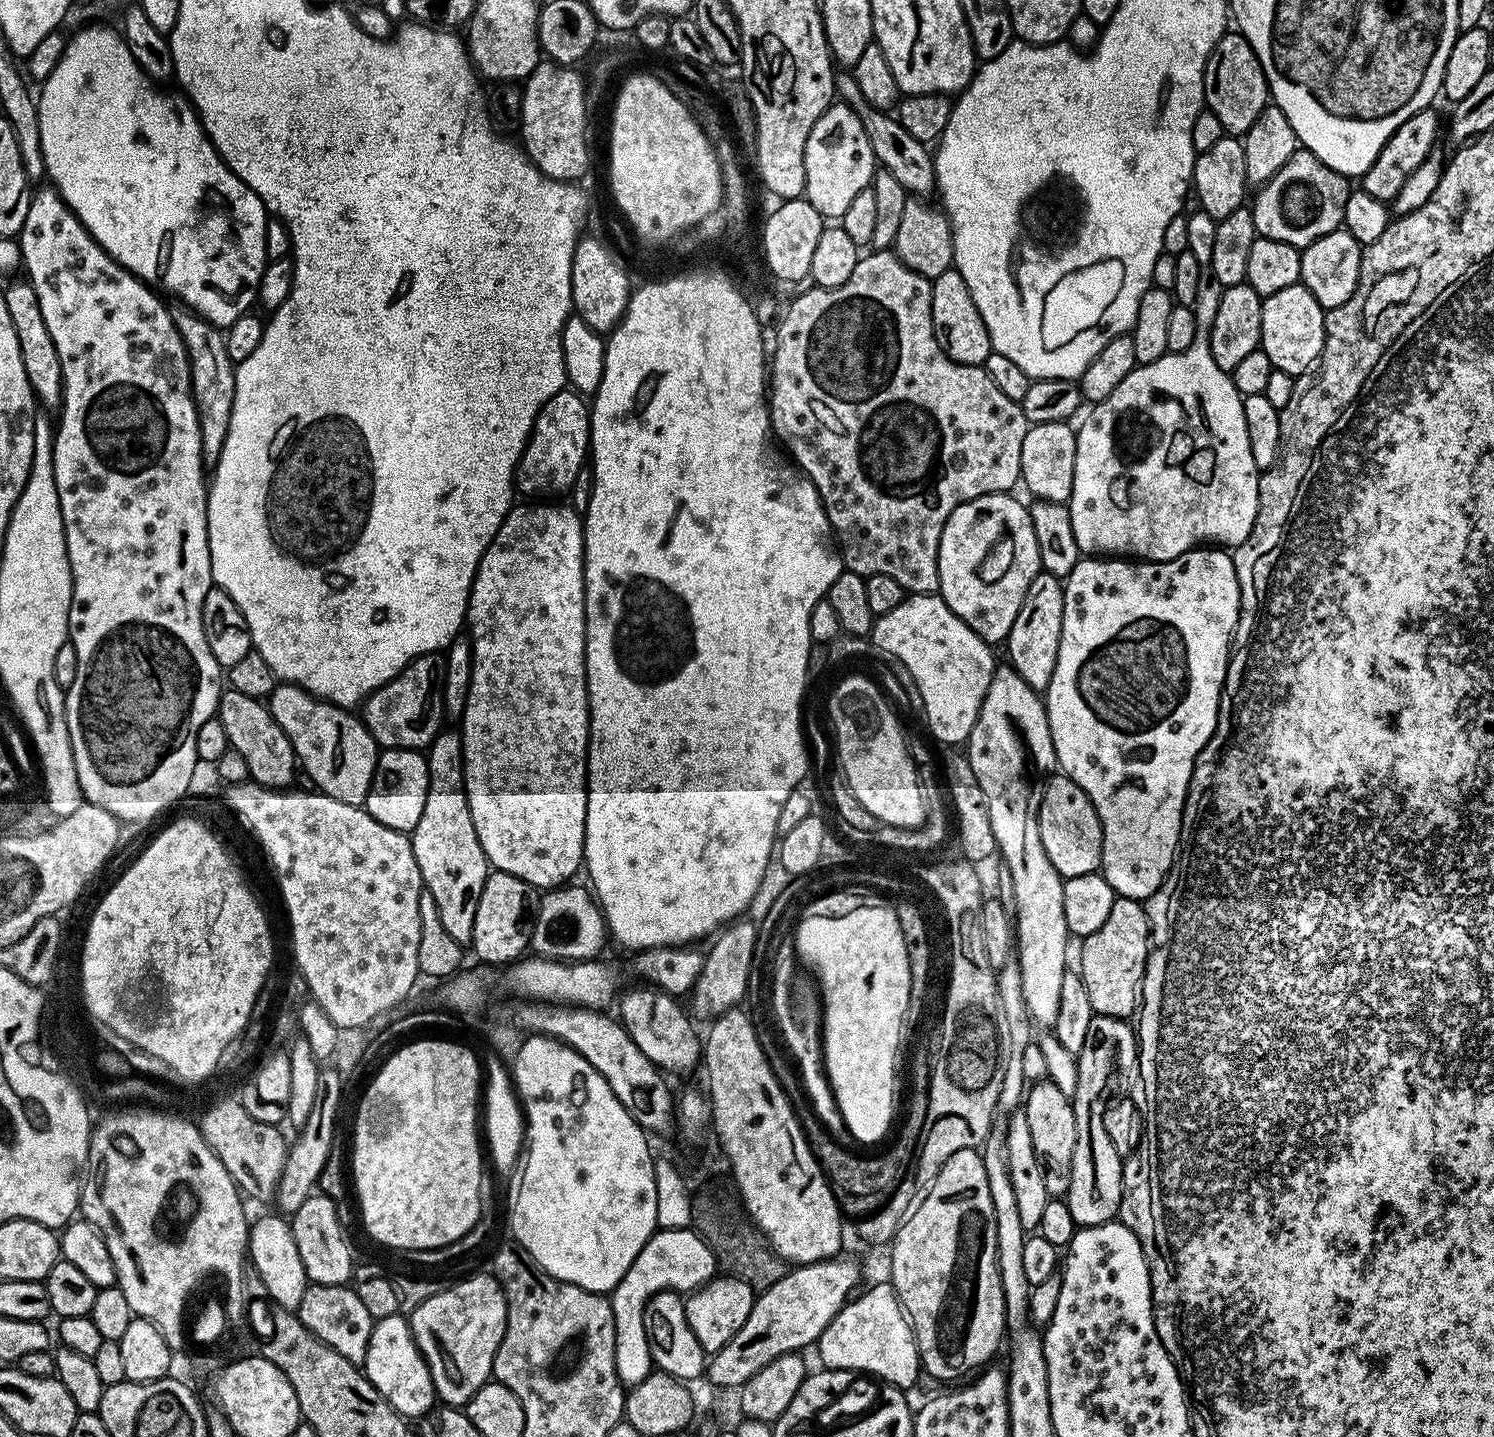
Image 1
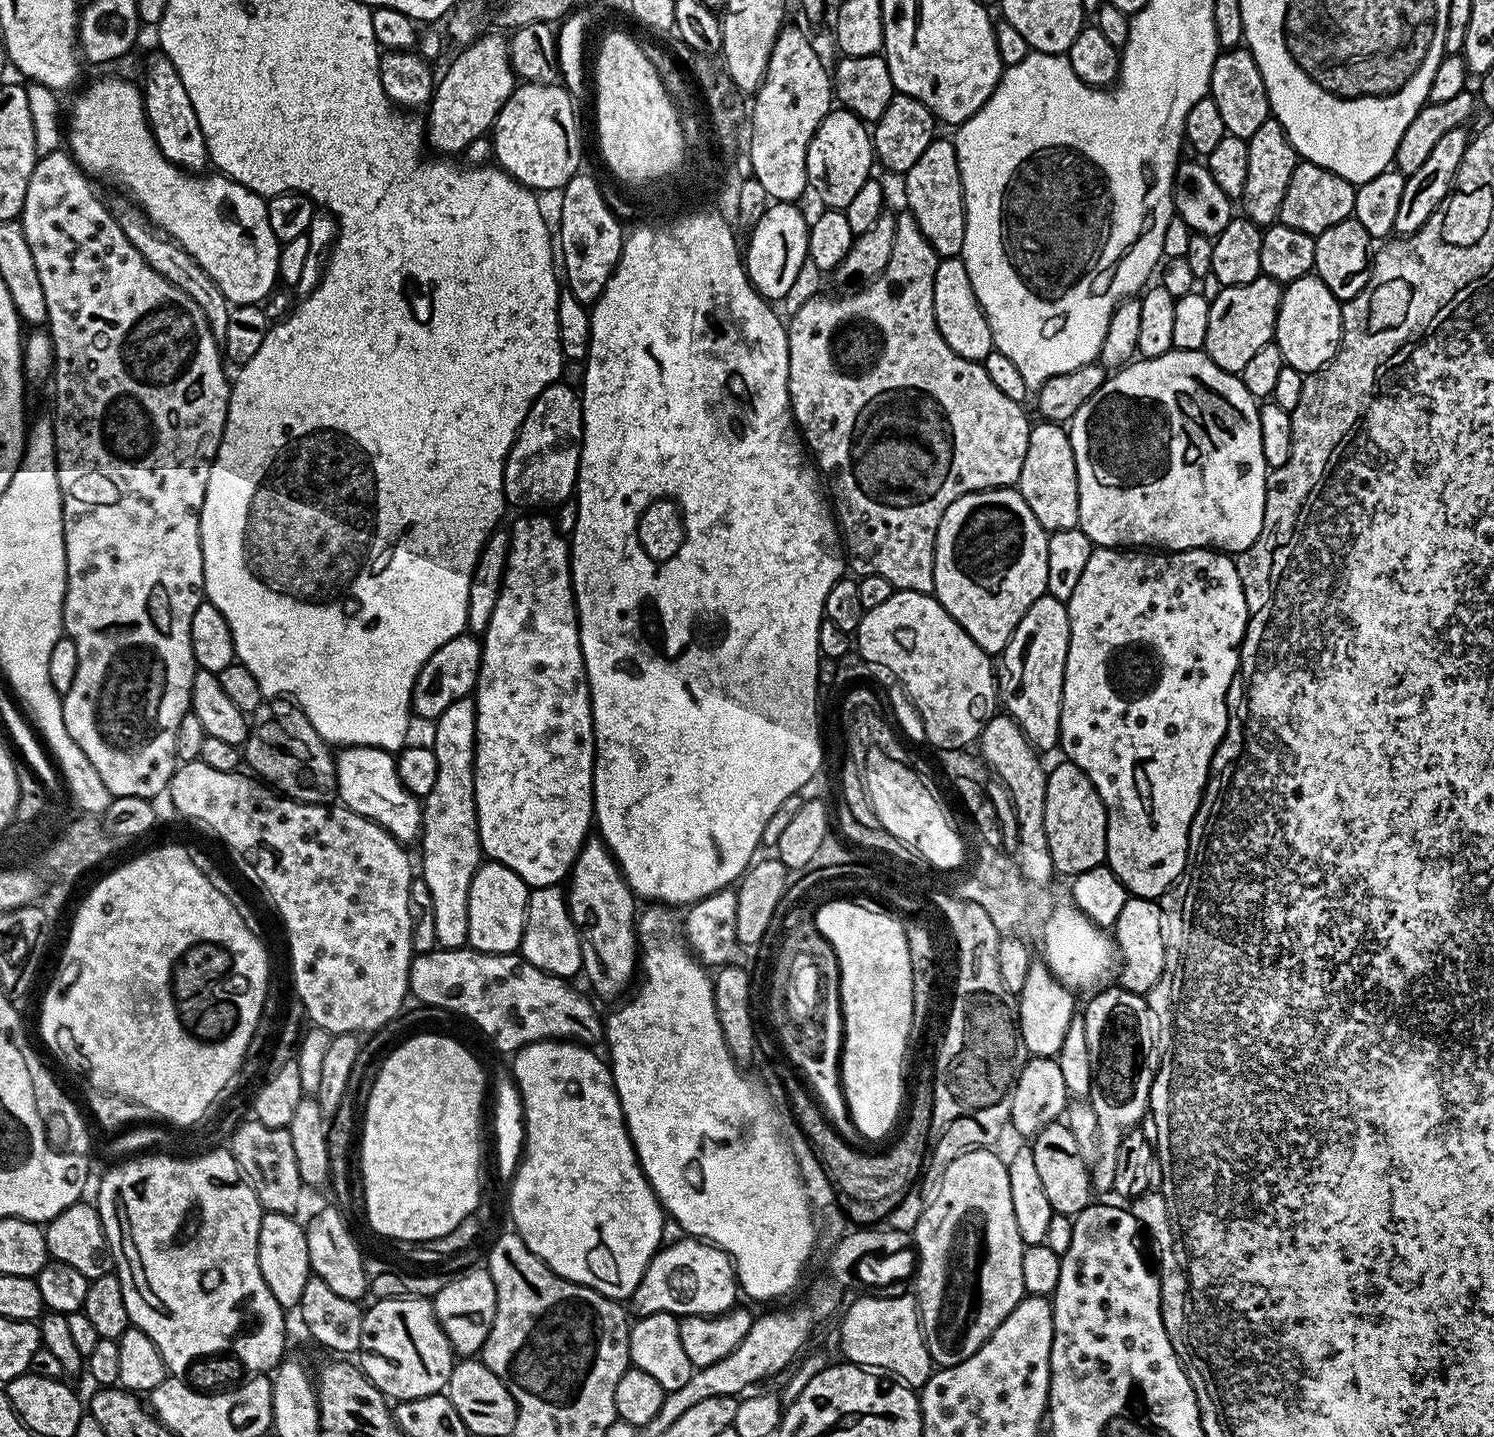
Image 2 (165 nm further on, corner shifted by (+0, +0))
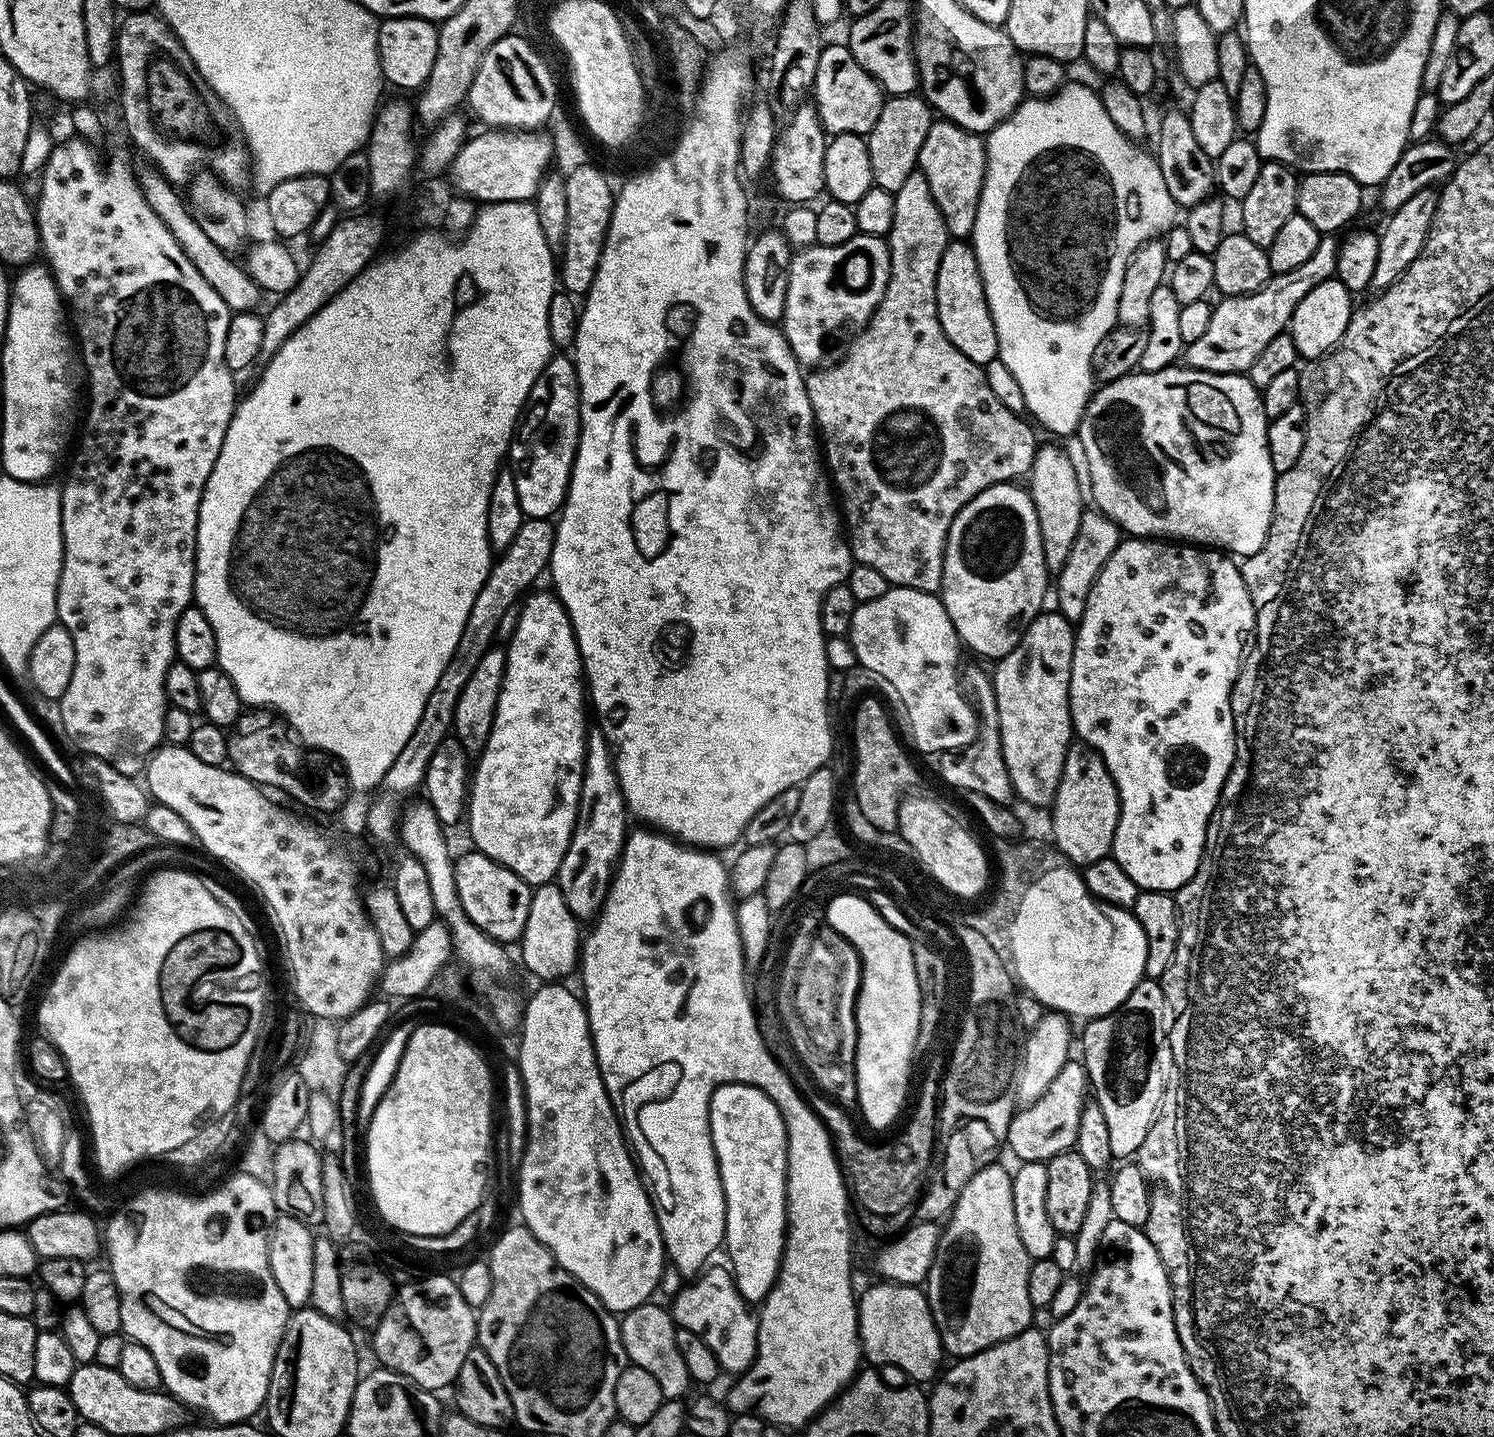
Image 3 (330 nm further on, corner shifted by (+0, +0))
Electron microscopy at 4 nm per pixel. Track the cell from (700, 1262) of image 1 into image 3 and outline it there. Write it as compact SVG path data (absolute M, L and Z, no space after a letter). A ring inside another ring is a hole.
M713 1271L708 1273L708 1276L704 1277L704 1280L700 1281L700 1284L696 1285L696 1288L692 1288L691 1286L683 1286L679 1289L680 1293L677 1294L676 1297L673 1298L672 1304L670 1303L670 1311L672 1313L672 1319L676 1321L677 1328L685 1328L686 1330L690 1330L690 1334L698 1334L698 1338L702 1338L702 1342L706 1342L706 1346L710 1346L710 1350L716 1354L718 1358L718 1362L720 1363L721 1369L725 1373L727 1372L736 1372L735 1374L743 1374L748 1371L748 1367L752 1365L752 1361L756 1358L756 1342L758 1339L758 1320L755 1315L752 1316L748 1313L749 1305L740 1296L739 1290L736 1289L735 1282L733 1280L732 1273L727 1275L721 1271Z

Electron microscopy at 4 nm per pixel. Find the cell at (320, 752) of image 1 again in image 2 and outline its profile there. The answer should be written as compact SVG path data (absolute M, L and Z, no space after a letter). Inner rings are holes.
M344 746L335 753L336 795L343 807L362 814L385 828L395 840L408 846L422 832L422 804L400 780L396 769L397 757L384 748Z

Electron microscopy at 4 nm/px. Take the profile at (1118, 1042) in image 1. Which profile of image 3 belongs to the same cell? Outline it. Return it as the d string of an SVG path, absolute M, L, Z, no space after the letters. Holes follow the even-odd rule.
M1156 978L1141 980L1120 1008L1087 1021L1083 1027L1082 1063L1091 1091L1096 1091L1094 1103L1102 1106L1102 1114L1106 1114L1112 1155L1135 1157L1161 1111L1168 1079L1174 1076L1168 1037L1174 1029L1174 1012L1168 1003L1165 985Z

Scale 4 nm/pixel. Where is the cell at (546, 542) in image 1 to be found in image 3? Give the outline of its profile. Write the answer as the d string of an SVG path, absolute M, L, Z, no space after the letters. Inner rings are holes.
M555 591L536 592L532 597L523 601L521 617L518 618L518 626L514 630L511 640L507 641L506 670L502 678L502 690L498 694L498 706L494 726L490 730L490 738L486 742L484 751L479 753L474 771L470 776L470 795L466 801L466 824L472 831L472 840L475 851L484 852L491 860L496 860L502 866L514 870L518 878L526 883L539 886L551 884L555 881L558 866L562 866L562 858L566 854L566 846L570 846L570 838L576 821L576 811L580 801L580 787L584 777L584 741L588 739L589 721L584 721L584 704L586 708L586 677L584 663L580 661L580 651L576 641L576 631L572 629L572 620L564 609L564 604L558 599Z

